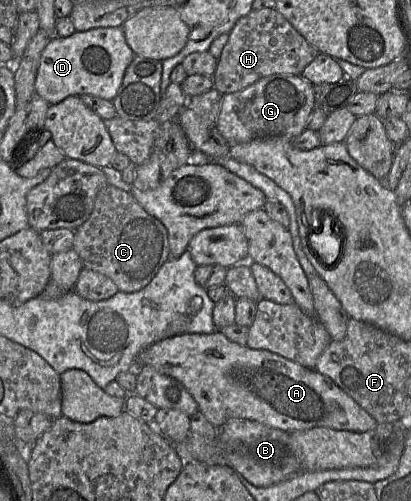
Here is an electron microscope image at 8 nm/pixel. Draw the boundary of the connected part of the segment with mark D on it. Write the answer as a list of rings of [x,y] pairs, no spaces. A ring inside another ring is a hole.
[[[122,27],[94,28],[85,32],[76,32],[69,37],[52,37],[40,58],[35,92],[49,105],[57,104],[69,96],[81,95],[92,95],[112,101],[134,56],[126,43]]]

